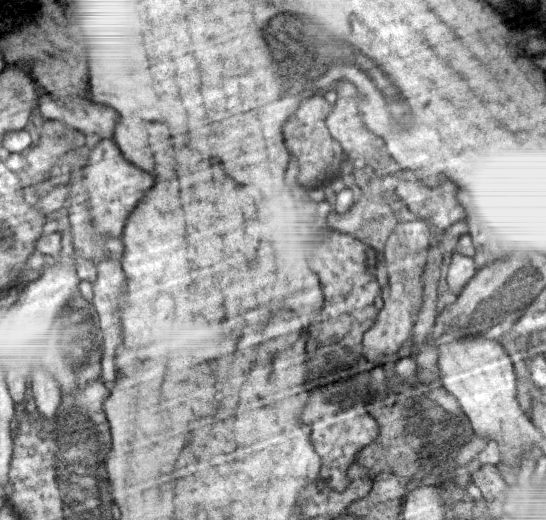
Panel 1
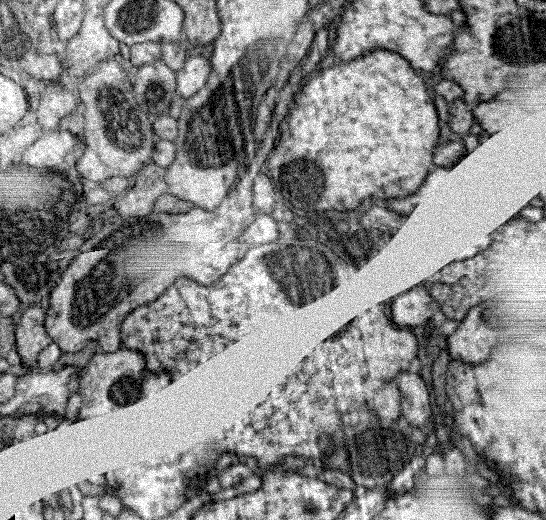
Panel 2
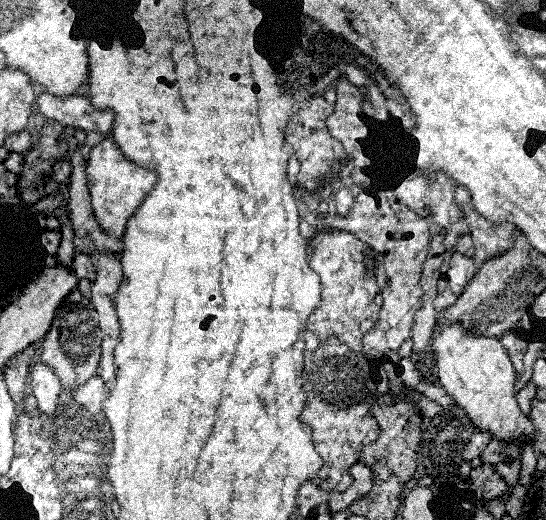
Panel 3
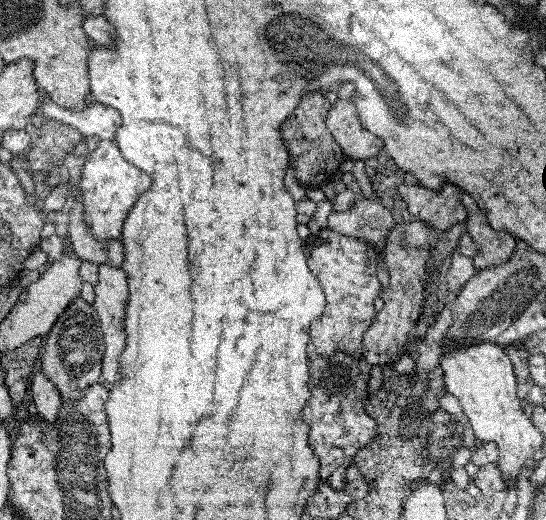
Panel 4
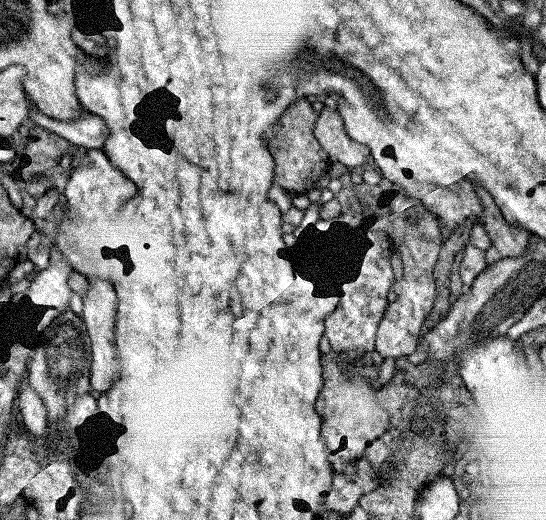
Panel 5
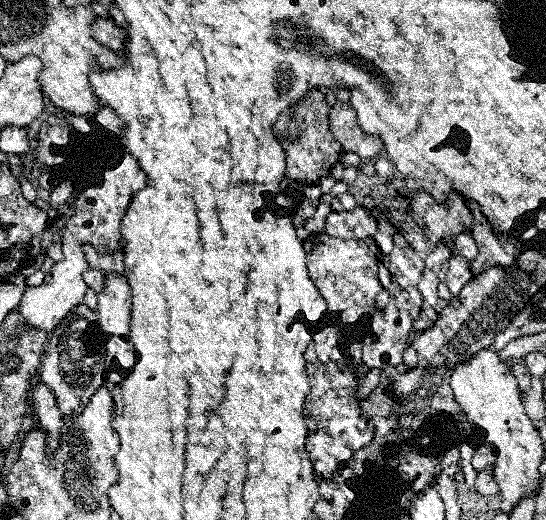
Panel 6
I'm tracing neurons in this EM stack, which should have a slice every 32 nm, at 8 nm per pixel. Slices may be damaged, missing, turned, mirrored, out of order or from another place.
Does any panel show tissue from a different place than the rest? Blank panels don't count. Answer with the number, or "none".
2

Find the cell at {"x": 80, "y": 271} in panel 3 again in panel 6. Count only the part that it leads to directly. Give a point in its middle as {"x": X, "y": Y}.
{"x": 94, "y": 279}

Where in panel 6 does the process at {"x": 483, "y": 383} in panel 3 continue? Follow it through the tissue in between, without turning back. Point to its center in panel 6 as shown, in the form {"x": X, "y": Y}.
{"x": 486, "y": 388}

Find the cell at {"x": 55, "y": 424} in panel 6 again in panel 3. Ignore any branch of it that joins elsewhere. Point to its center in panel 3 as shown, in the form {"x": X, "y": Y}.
{"x": 46, "y": 385}

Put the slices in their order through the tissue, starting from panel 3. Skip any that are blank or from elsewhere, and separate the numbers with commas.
3, 1, 4, 5, 6

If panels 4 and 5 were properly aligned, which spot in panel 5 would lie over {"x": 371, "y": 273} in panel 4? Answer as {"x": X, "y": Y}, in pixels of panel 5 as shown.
{"x": 384, "y": 265}

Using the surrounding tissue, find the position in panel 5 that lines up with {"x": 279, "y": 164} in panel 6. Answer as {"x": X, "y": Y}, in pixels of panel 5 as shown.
{"x": 266, "y": 172}

